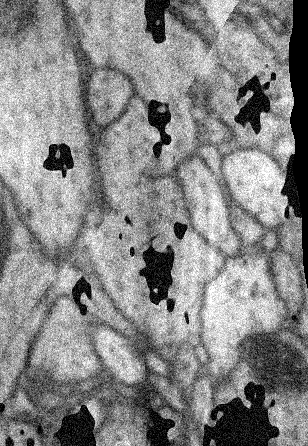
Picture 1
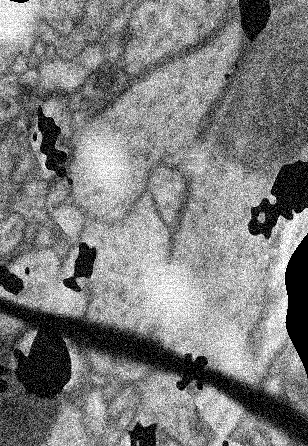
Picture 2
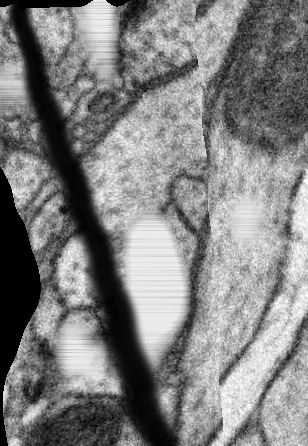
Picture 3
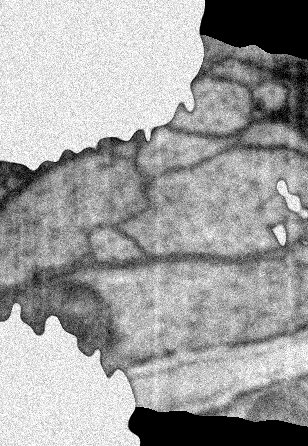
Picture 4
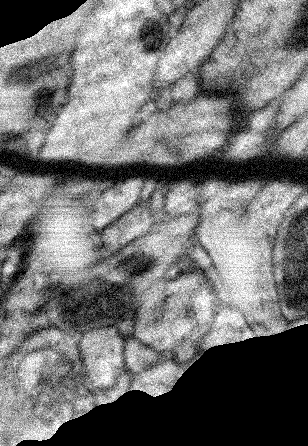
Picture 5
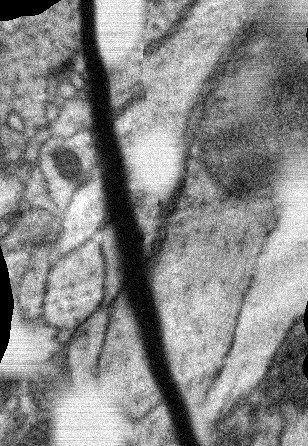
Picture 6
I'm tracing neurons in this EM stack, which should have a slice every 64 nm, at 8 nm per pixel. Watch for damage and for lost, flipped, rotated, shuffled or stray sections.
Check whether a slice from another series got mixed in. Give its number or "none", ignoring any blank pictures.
5

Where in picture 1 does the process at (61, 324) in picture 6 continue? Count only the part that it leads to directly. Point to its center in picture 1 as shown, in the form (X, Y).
(253, 179)

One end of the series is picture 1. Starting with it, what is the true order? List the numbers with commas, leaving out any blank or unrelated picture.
1, 2, 3, 4, 6

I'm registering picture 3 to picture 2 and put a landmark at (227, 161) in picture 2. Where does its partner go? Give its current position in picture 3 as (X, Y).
(239, 129)

